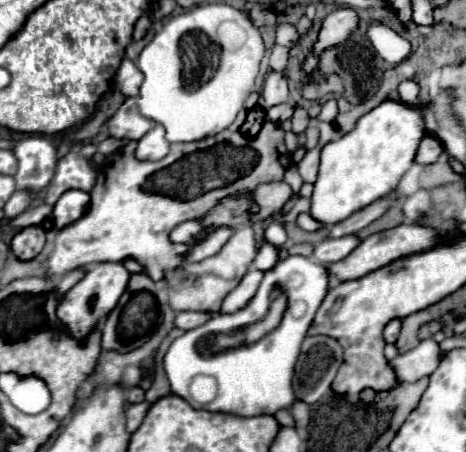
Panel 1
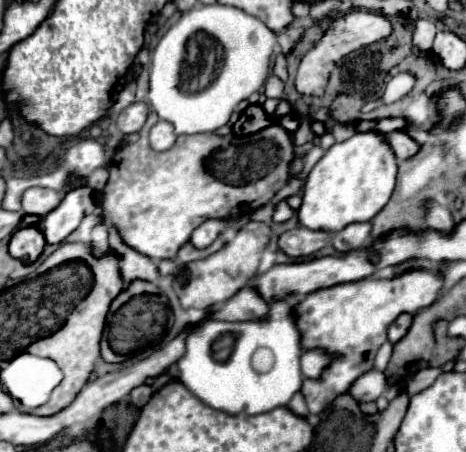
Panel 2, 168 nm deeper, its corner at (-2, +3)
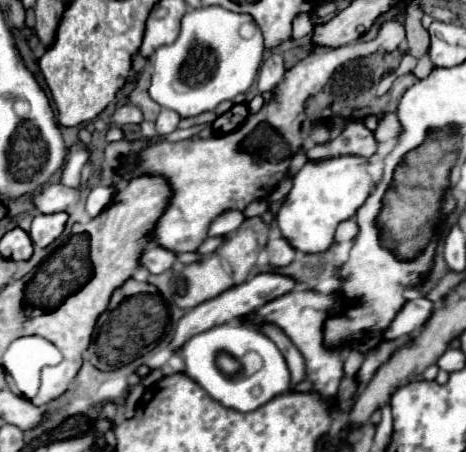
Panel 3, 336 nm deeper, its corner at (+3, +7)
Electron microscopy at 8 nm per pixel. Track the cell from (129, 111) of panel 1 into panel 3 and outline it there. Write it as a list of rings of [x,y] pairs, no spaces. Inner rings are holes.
[[[123,104],[119,106],[113,116],[111,116],[111,122],[115,126],[123,126],[123,124],[139,124],[143,120],[143,114],[141,114],[141,108],[135,106],[135,104]]]

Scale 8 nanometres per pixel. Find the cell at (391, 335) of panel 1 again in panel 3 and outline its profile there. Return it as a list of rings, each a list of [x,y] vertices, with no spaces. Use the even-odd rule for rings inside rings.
[[[417,298],[417,300],[407,302],[397,312],[397,316],[389,324],[389,328],[383,332],[381,340],[401,340],[401,338],[417,332],[419,324],[423,324],[423,320],[427,320],[427,316],[431,316],[431,308],[433,308],[433,304],[427,298]]]

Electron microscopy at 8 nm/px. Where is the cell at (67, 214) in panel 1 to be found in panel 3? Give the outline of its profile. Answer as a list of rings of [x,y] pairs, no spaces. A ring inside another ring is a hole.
[[[55,212],[55,214],[37,214],[31,222],[29,236],[37,248],[49,246],[55,238],[61,236],[65,222],[69,220],[67,212]]]

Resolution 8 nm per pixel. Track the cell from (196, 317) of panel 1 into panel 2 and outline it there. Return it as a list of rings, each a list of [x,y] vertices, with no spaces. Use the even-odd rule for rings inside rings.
[[[250,286],[242,288],[238,294],[234,294],[230,300],[226,300],[222,304],[222,308],[212,310],[212,314],[210,314],[210,318],[230,320],[230,322],[264,320],[264,316],[268,316],[268,304]]]

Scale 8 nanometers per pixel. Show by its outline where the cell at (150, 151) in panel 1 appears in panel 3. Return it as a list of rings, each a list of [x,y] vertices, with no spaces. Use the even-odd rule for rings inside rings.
[[[161,110],[161,114],[157,116],[155,120],[155,130],[157,130],[157,136],[167,136],[171,134],[179,124],[179,116],[175,116],[175,112],[171,110]]]

